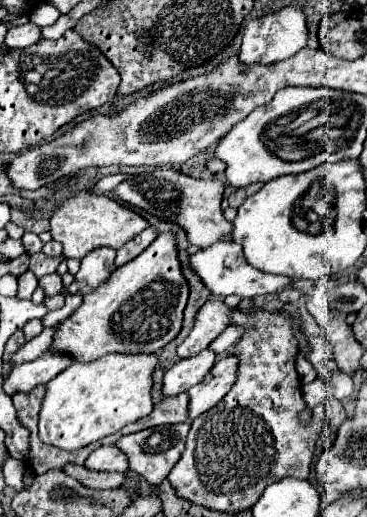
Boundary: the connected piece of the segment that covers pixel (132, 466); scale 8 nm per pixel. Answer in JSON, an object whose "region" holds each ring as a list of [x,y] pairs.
{"region":[[[177,423],[177,425],[159,425],[159,427],[151,427],[151,429],[143,429],[131,435],[125,435],[121,439],[115,441],[117,449],[123,451],[127,455],[127,471],[137,473],[139,477],[143,477],[149,485],[159,485],[171,471],[171,467],[179,461],[183,449],[185,449],[185,439],[189,433],[189,425],[187,423]]]}

